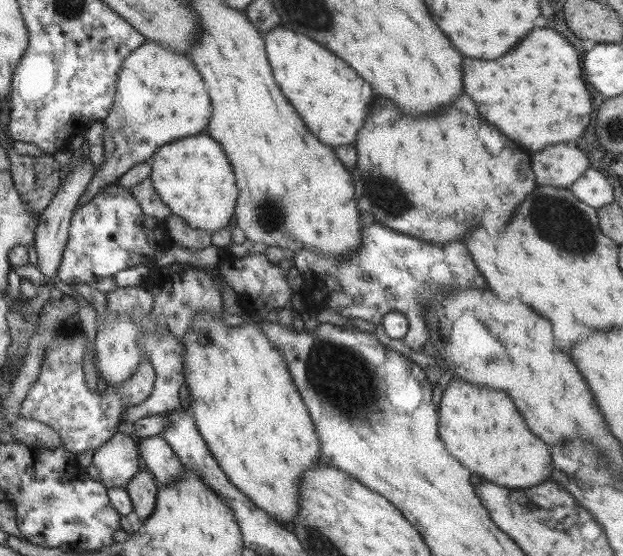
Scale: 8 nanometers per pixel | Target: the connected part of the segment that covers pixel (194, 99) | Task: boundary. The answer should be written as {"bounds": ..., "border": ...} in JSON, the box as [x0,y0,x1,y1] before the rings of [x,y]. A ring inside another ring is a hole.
{"bounds":[77,41,210,204],"border":[[[144,41],[134,48],[116,71],[114,98],[103,126],[102,163],[92,172],[89,184],[77,204],[98,194],[105,184],[116,183],[135,164],[150,160],[157,148],[187,136],[205,133],[210,118],[210,100],[206,84],[192,68],[186,55]]]}

